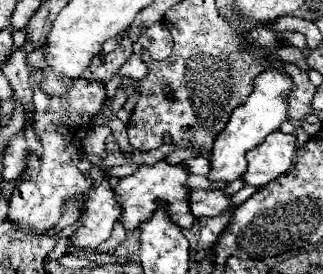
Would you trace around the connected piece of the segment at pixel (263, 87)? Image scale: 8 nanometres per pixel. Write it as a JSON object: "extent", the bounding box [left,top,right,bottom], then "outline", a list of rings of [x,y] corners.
{"extent":[208,69,292,183],"outline":[[[268,69],[254,79],[252,95],[248,97],[248,101],[244,105],[240,105],[232,111],[232,117],[230,117],[226,129],[214,141],[214,147],[210,153],[210,173],[208,173],[210,181],[232,183],[244,175],[246,153],[252,147],[260,145],[266,139],[266,135],[276,131],[284,121],[288,121],[286,99],[288,99],[290,91],[292,91],[292,81],[288,79],[288,75],[282,75],[282,71]]]}

